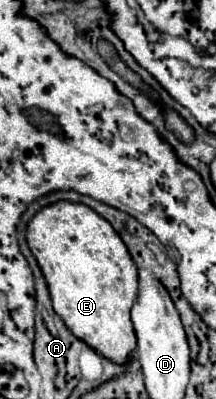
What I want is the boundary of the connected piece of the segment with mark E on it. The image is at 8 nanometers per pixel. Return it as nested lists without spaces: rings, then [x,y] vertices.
[[[57,201],[33,215],[27,227],[27,243],[47,279],[57,315],[65,321],[73,335],[99,351],[103,357],[123,365],[129,359],[129,353],[137,349],[137,339],[129,317],[133,299],[137,297],[137,267],[121,237],[115,235],[111,223],[83,203]]]

